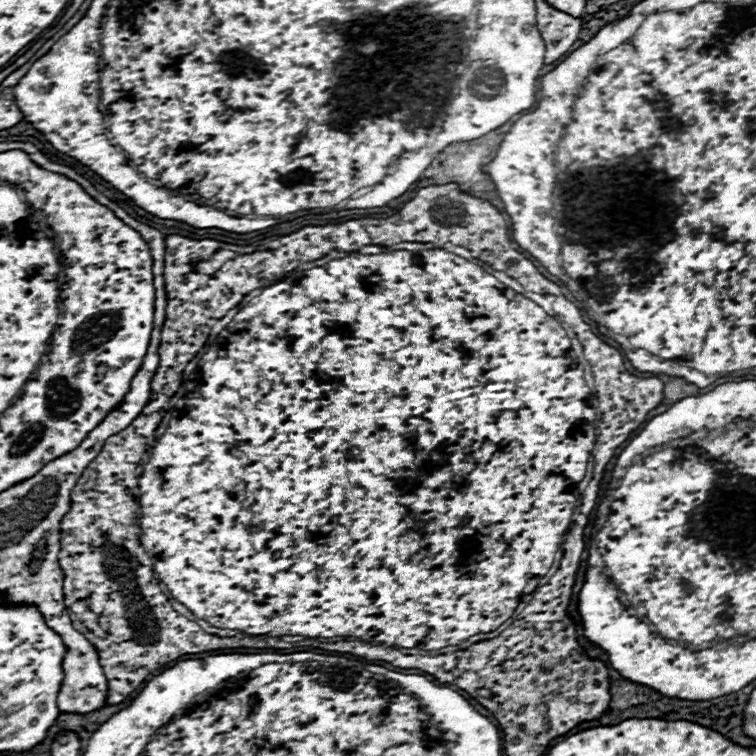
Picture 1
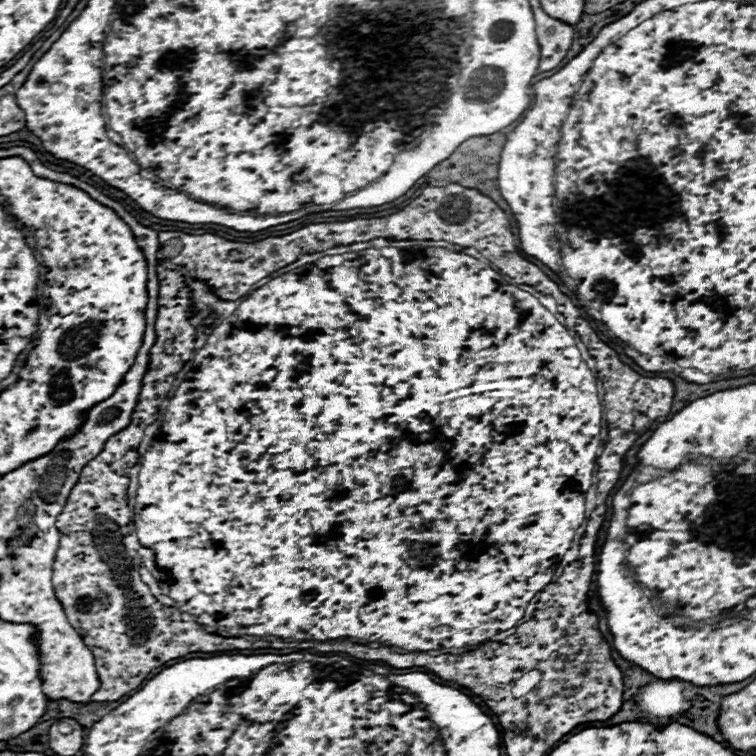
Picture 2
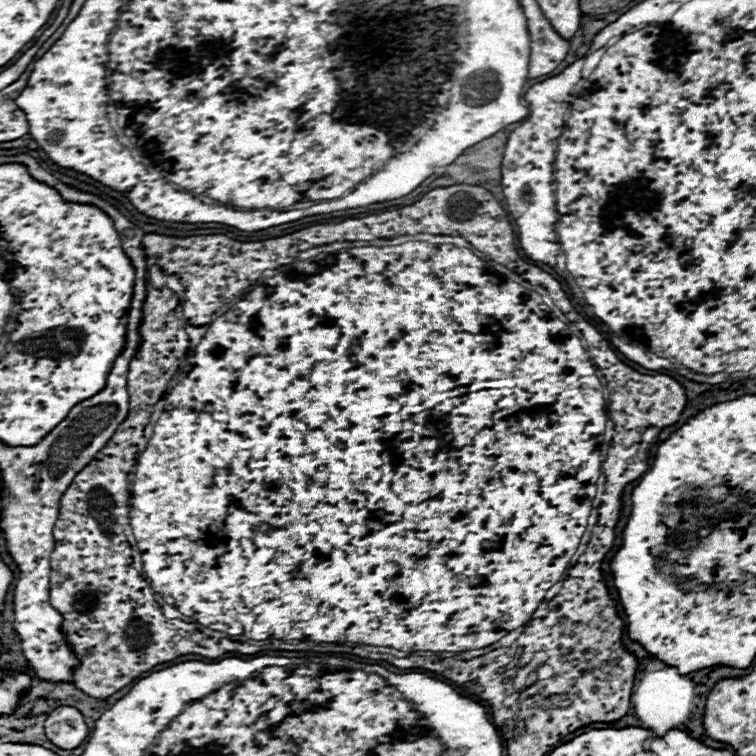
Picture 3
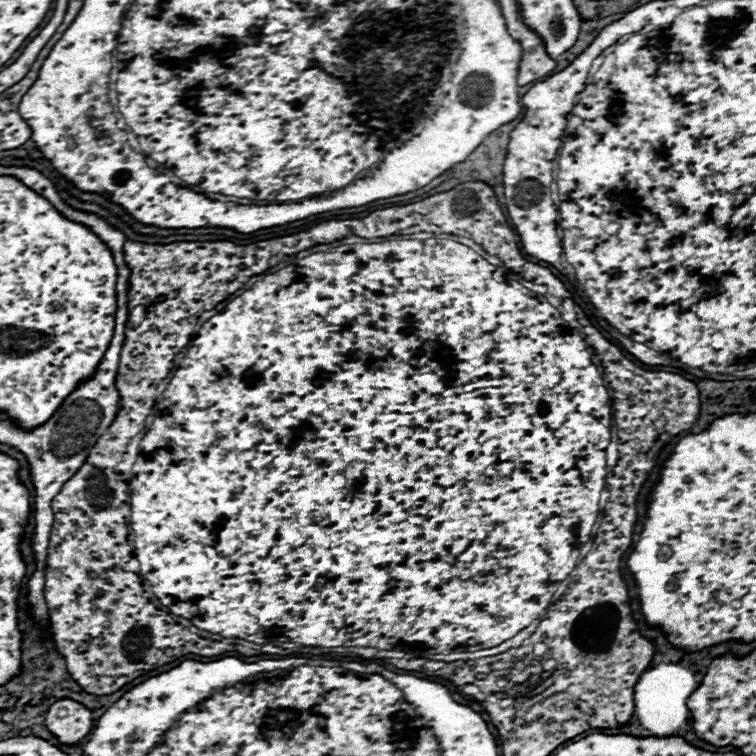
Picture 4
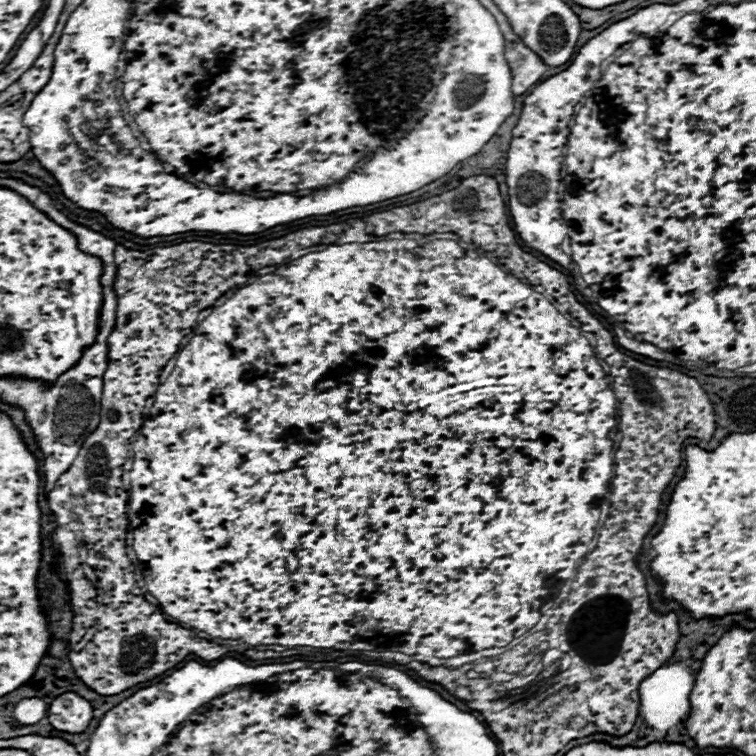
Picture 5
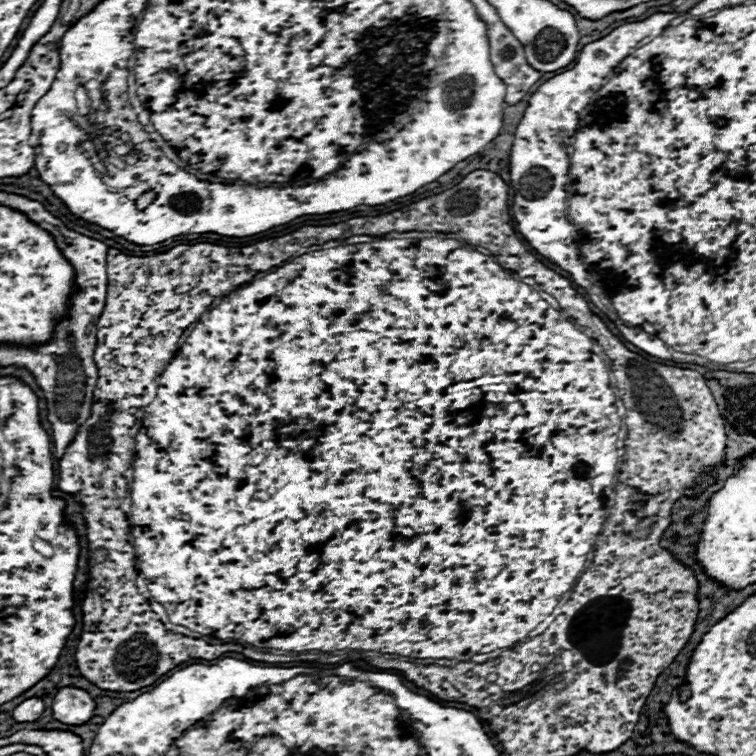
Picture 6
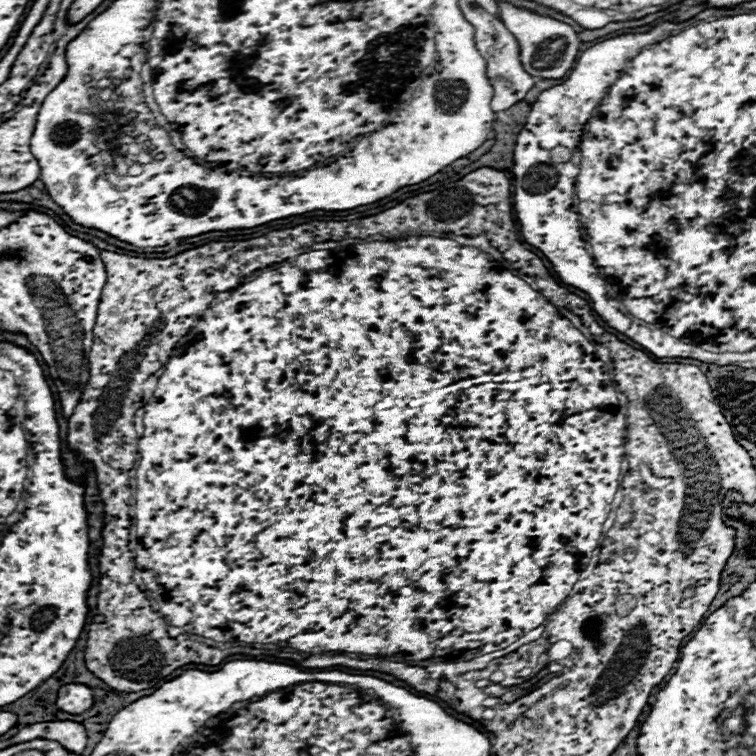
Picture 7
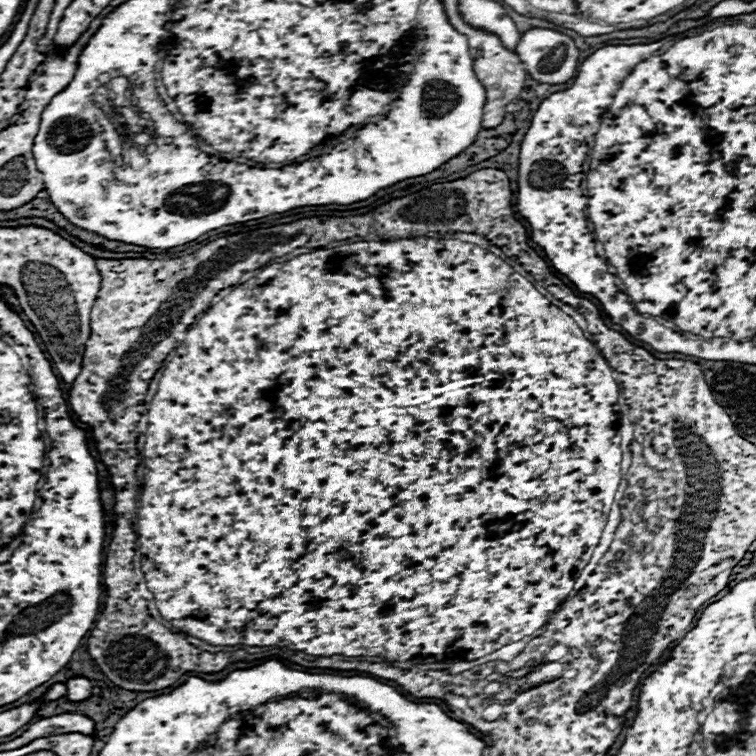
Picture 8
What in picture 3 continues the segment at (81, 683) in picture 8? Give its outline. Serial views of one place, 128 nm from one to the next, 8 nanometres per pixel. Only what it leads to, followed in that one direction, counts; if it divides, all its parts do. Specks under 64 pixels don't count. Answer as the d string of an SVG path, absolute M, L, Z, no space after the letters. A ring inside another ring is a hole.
M74 706L54 708L54 712L48 714L44 728L48 740L62 750L78 748L88 736L88 726L84 722L84 716Z

